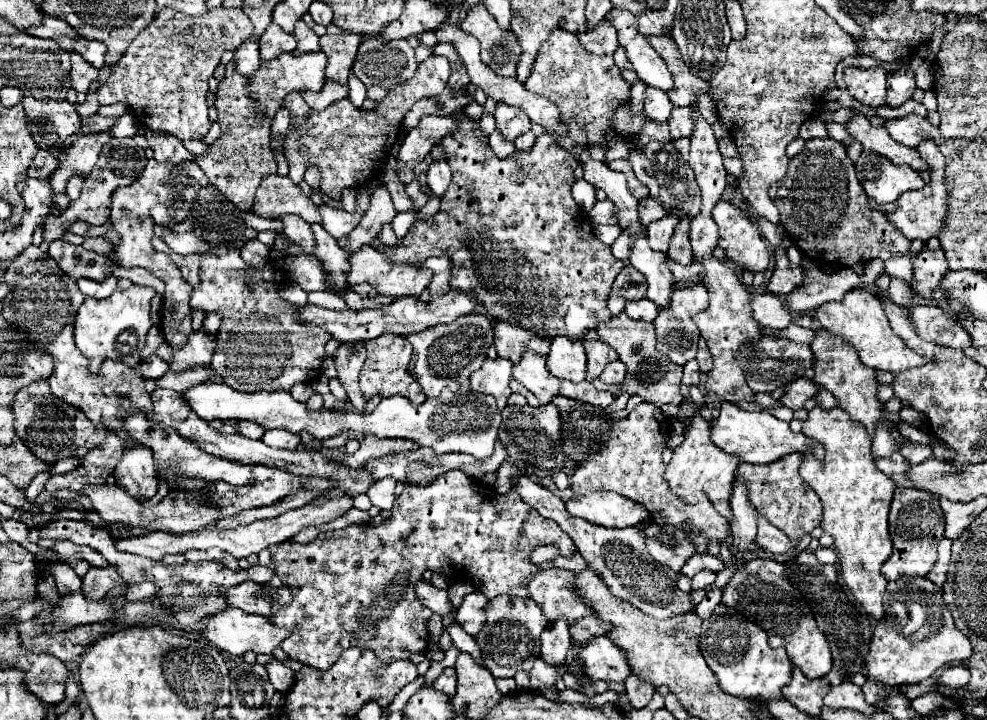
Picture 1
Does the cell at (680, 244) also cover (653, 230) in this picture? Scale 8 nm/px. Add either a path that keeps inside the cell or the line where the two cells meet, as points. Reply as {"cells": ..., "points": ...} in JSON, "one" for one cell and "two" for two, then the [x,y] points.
{"cells":"two","points":[[667,253],[667,250],[670,246],[671,236],[673,236],[674,234],[675,226],[678,226],[679,217]]}

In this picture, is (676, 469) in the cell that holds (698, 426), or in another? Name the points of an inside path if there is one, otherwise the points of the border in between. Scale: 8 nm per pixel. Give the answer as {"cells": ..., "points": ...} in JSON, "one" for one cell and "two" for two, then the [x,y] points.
{"cells":"one","points":[[686,444]]}

